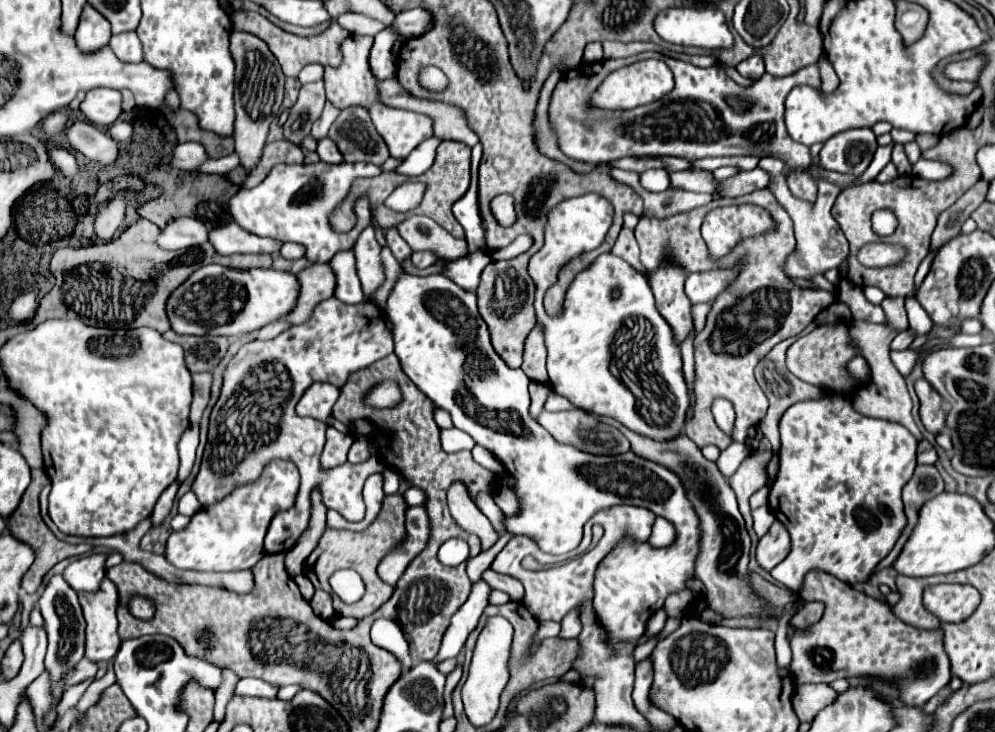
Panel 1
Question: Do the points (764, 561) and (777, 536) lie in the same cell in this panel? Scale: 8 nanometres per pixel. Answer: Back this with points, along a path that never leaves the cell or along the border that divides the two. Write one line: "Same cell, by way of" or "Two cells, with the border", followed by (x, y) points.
Same cell, by way of (770, 547)

